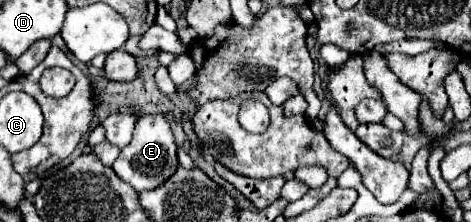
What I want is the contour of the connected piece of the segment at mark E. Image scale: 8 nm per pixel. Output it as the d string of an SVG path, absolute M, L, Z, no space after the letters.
M162 115L140 117L136 123L132 141L120 151L120 155L114 163L114 171L120 179L130 183L136 191L154 189L154 187L158 187L158 183L164 183L164 179L168 179L176 171L176 165L178 165L176 149L178 147L174 143L170 125Z

